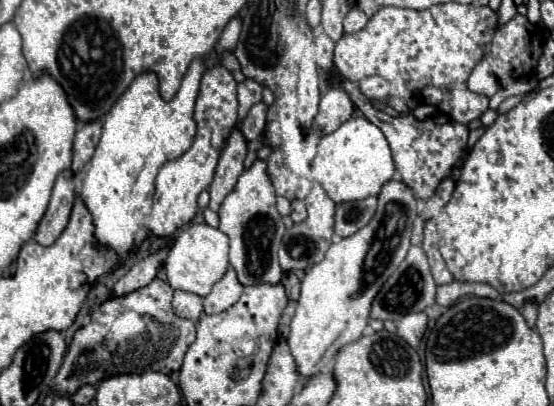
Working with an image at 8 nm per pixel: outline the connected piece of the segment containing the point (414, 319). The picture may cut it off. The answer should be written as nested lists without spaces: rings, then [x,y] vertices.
[[[411,312],[411,314],[405,314],[399,324],[397,324],[397,334],[409,342],[411,346],[419,346],[423,334],[425,334],[425,328],[427,328],[427,314],[425,312]]]

